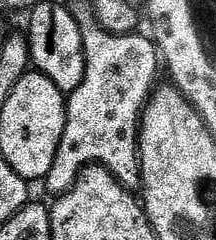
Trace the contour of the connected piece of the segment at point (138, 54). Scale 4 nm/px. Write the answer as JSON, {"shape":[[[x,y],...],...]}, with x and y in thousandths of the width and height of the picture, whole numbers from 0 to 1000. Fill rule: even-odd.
{"shape":[[[444,129],[389,138],[394,338],[338,383],[315,388],[301,458],[301,554],[282,579],[282,604],[264,617],[264,667],[245,679],[245,717],[264,725],[301,717],[333,683],[463,692],[495,704],[597,800],[630,804],[662,758],[644,646],[644,504],[718,367],[708,329],[727,317],[736,233],[699,196],[685,146]]]}

